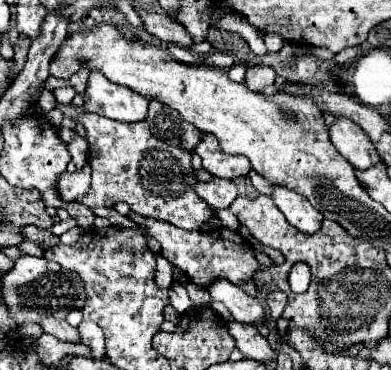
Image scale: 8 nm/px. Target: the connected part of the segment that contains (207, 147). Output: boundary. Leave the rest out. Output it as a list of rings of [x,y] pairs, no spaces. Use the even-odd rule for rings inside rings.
[[[208,133],[202,135],[202,139],[194,151],[202,157],[204,169],[210,171],[214,177],[238,179],[250,171],[250,163],[248,163],[248,159],[244,159],[244,155],[228,155],[228,153],[220,151],[220,145]]]

